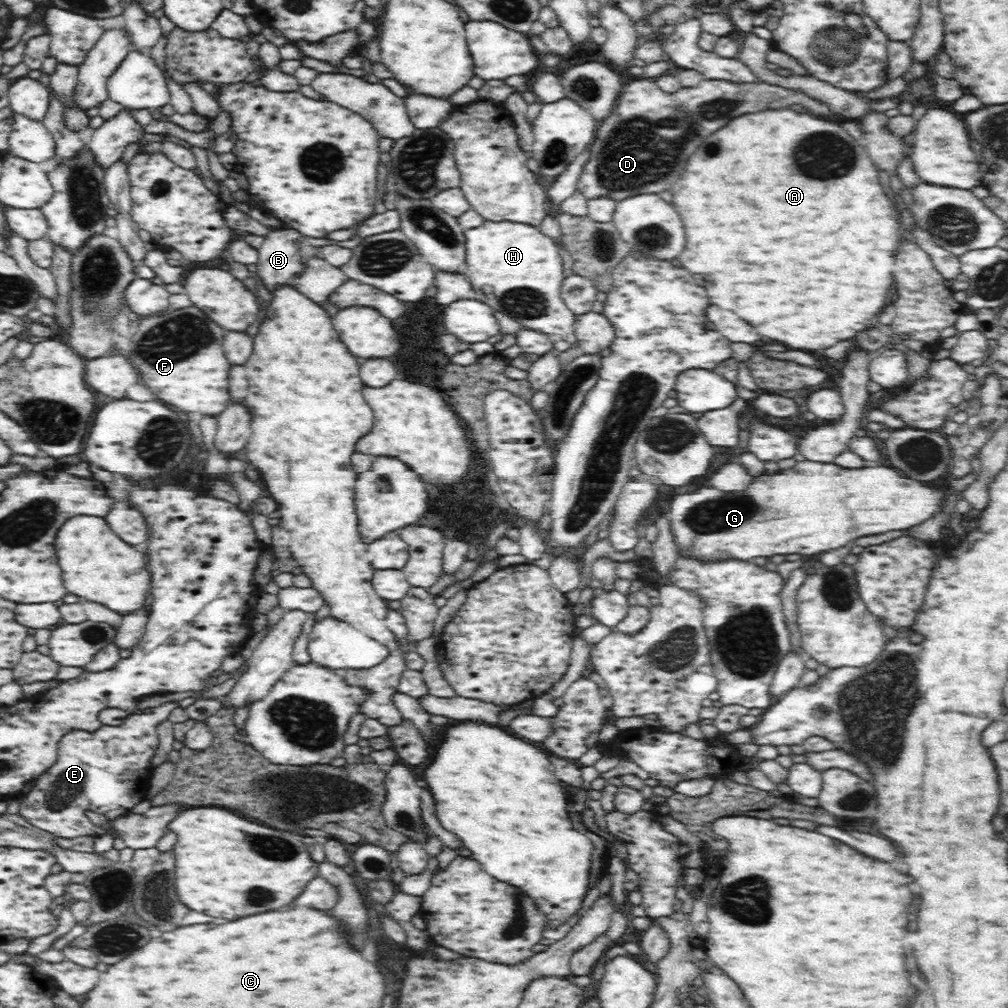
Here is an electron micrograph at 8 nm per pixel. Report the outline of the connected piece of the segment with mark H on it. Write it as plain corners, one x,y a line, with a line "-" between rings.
484,221
476,228
465,229
465,270
472,284
475,298
490,306
494,311
515,318
525,328
542,332
548,336
560,336
573,346
578,344
575,332
576,315
566,307
561,298
564,277
562,256
558,246
549,236
544,235
536,226
510,221

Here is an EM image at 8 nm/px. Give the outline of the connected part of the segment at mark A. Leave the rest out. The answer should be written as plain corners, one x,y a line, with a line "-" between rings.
782,108
782,112
762,112
762,116
738,116
738,120
730,120
722,132
716,132
702,141
698,152
690,156
686,172
682,172
682,176
670,186
671,205
680,214
686,230
686,248
678,260
704,260
680,262
680,266
692,274
700,274
698,278
702,278
702,286
708,290
710,304
736,312
742,320
752,324
760,336
776,340
794,350
824,350
840,340
854,338
870,324
870,318
884,308
888,290
894,282
890,274
890,260
900,246
900,214
894,202
884,194
878,179
879,170
870,160
864,143
854,139
840,124
839,119
816,116
808,111
798,114
790,112
790,108

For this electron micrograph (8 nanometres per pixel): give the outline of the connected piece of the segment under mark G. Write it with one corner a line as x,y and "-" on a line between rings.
798,461
795,466
773,474
754,477
752,484
738,492
724,492
718,487
706,486
696,492
678,494
670,504
670,523
674,543
682,556
700,561
753,558
776,555
801,554
804,558
820,556
846,546
850,540
870,534
884,534
890,530
906,530
932,518
946,498
946,490
926,486
918,480
898,476
894,468
866,466
866,468
842,468
834,462

